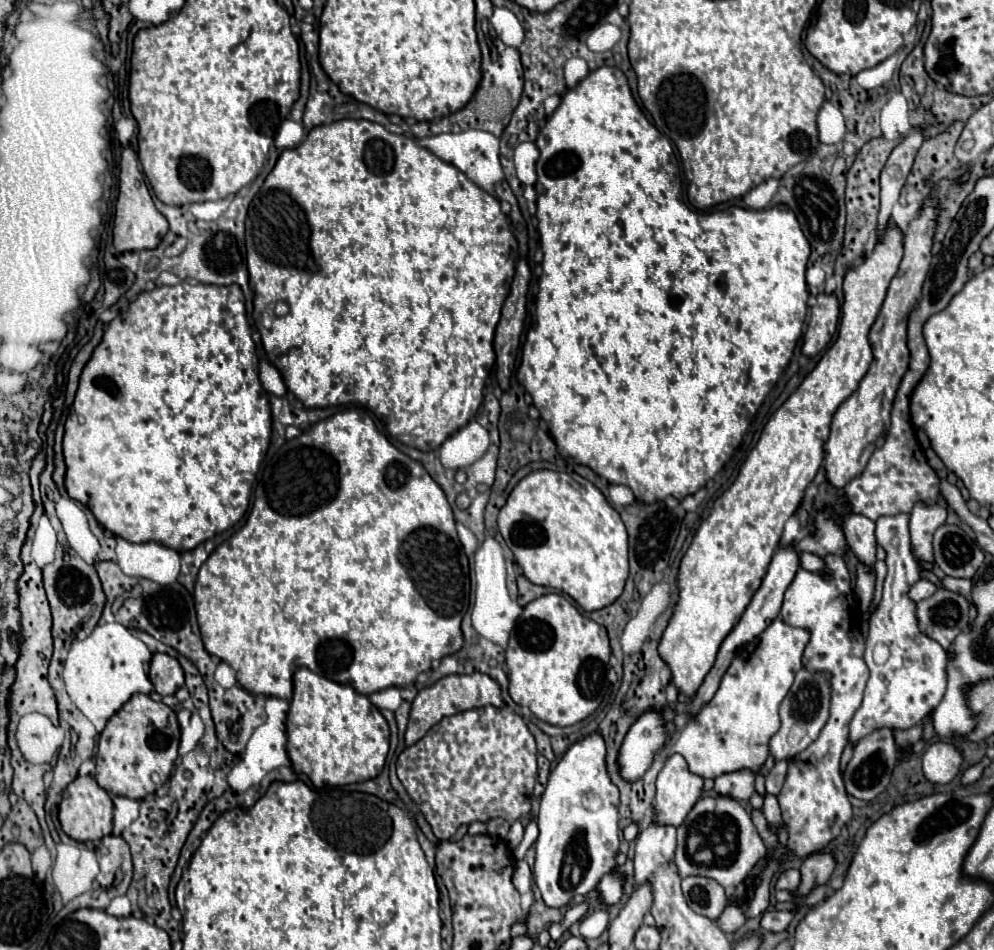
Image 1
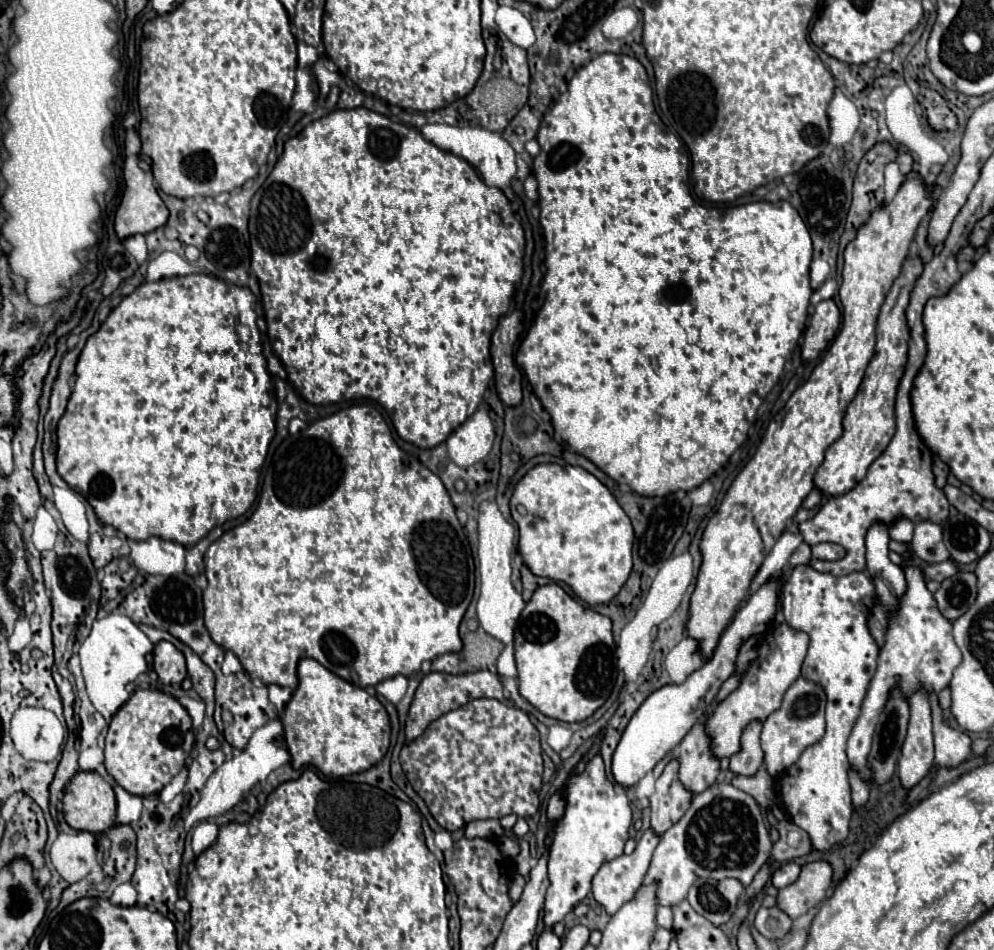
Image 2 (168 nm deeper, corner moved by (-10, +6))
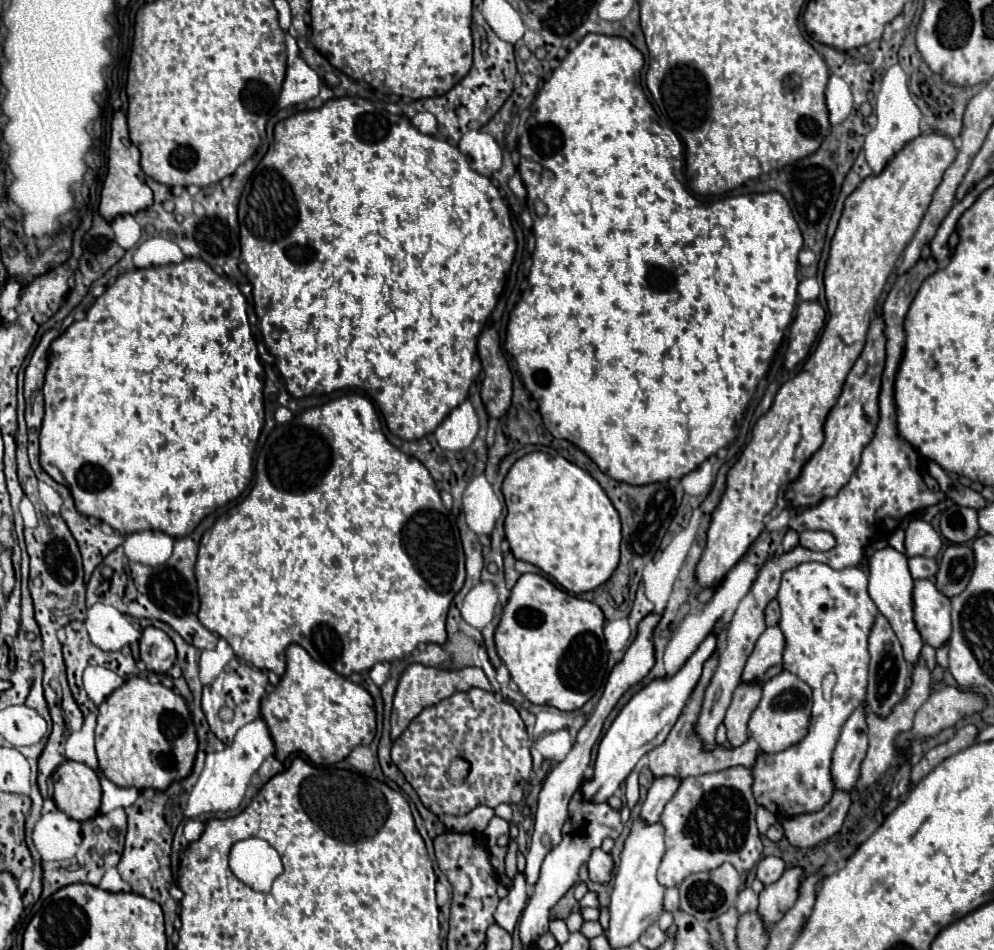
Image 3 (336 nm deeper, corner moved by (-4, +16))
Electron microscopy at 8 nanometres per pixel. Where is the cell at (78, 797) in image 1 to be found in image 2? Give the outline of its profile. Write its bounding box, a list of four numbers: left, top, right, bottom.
[63,772,115,832]

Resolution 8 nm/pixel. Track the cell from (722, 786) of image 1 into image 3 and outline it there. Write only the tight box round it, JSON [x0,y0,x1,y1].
[725,684,761,748]

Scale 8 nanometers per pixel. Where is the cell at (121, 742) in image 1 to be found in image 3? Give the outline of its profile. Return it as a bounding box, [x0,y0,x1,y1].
[95,676,197,790]

